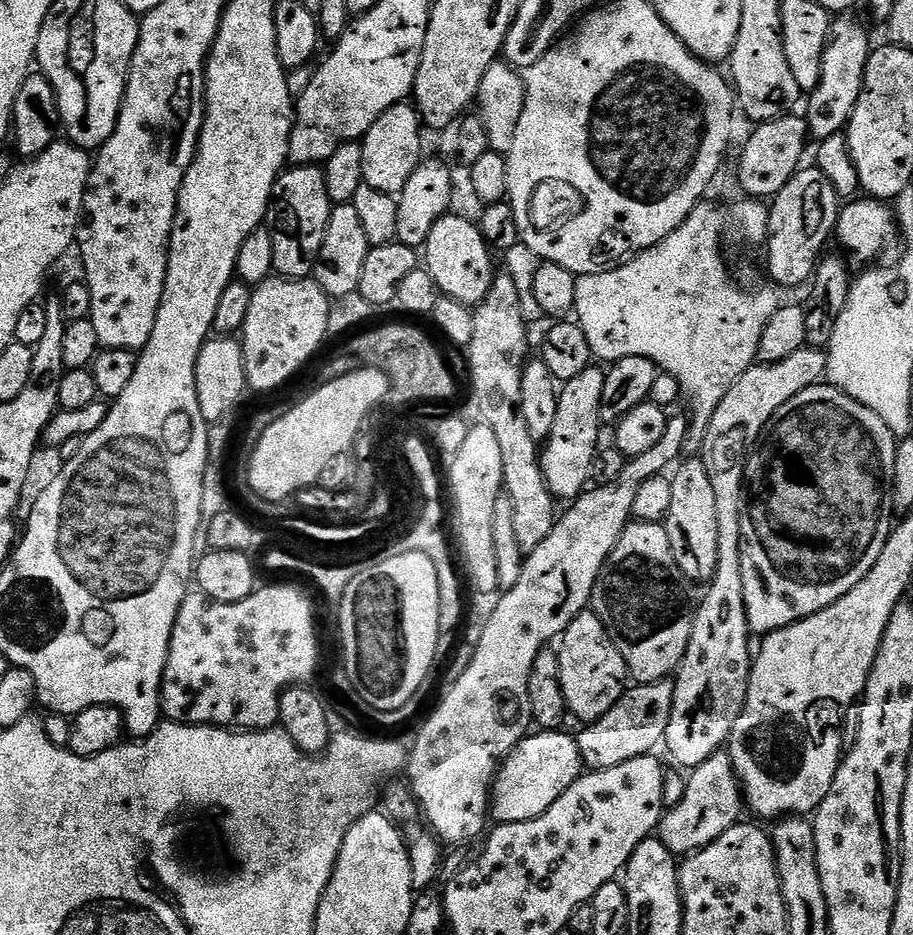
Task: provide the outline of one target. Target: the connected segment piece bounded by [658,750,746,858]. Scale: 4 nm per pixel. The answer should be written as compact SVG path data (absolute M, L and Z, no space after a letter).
M727 751L715 752L687 777L682 800L669 807L660 820L658 838L672 851L673 857L687 858L710 846L710 842L722 838L722 834L726 834L726 830L730 830L741 819L740 811L745 811L745 808L742 787L733 768L733 760Z

